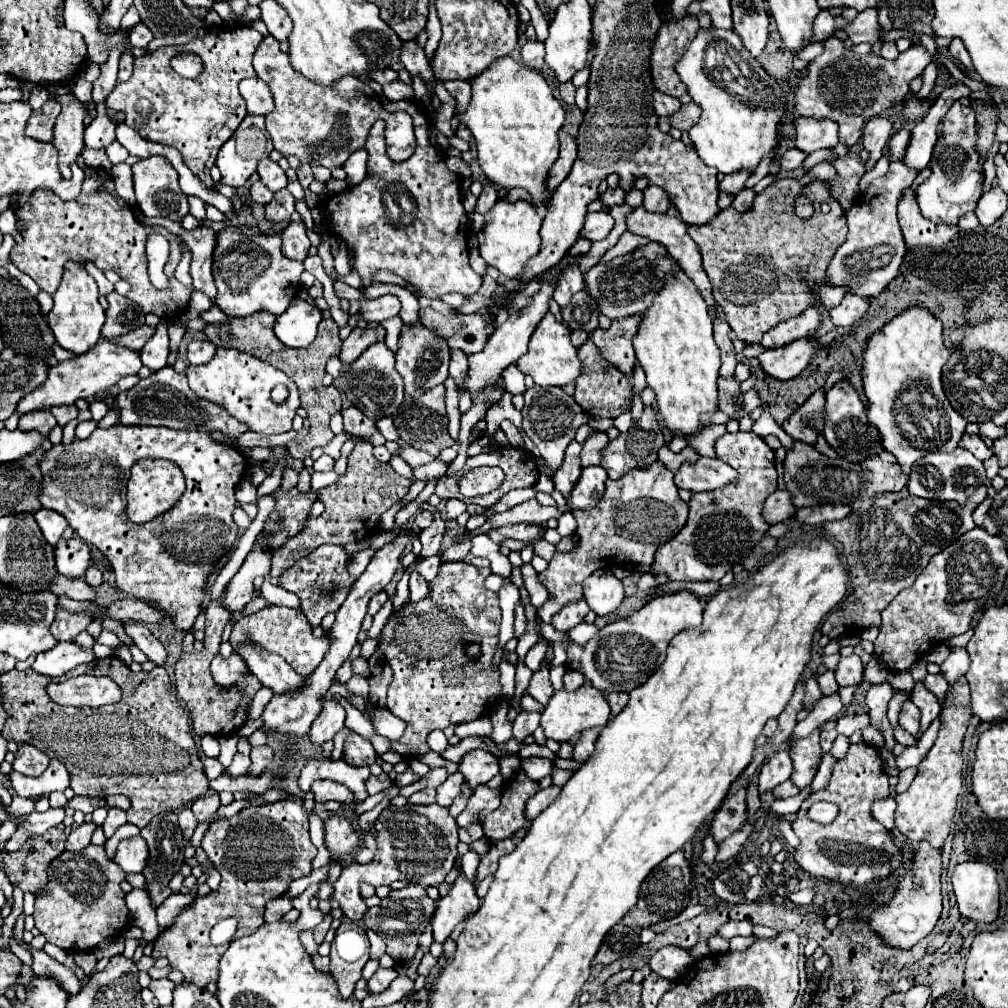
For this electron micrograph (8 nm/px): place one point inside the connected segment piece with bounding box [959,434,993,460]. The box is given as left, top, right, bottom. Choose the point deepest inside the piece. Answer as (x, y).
(975, 445)

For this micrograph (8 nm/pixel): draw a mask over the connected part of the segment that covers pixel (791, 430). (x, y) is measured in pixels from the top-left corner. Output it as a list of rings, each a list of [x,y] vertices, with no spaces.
[[[817,390],[809,400],[795,410],[789,420],[783,424],[783,430],[793,438],[807,444],[815,444],[825,424],[825,390]]]

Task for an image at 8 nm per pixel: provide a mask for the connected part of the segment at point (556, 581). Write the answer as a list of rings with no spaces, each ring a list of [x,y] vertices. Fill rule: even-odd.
[[[659,460],[653,462],[653,466],[629,470],[629,474],[623,474],[619,480],[609,478],[605,482],[605,494],[595,508],[573,512],[577,520],[575,536],[579,540],[579,548],[567,553],[557,551],[549,560],[547,570],[539,574],[543,586],[551,594],[547,607],[537,610],[539,617],[543,622],[551,624],[552,617],[569,600],[583,596],[583,580],[597,568],[633,564],[649,566],[653,562],[655,550],[685,526],[687,514],[689,508],[677,496],[673,472],[665,470]]]

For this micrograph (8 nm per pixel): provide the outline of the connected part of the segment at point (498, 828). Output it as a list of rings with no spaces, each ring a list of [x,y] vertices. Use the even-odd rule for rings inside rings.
[[[519,770],[515,778],[507,780],[501,792],[501,806],[493,810],[483,822],[485,836],[491,842],[497,842],[511,838],[519,828],[527,826],[529,820],[525,818],[525,802],[539,790],[539,782],[533,782],[523,770]]]

